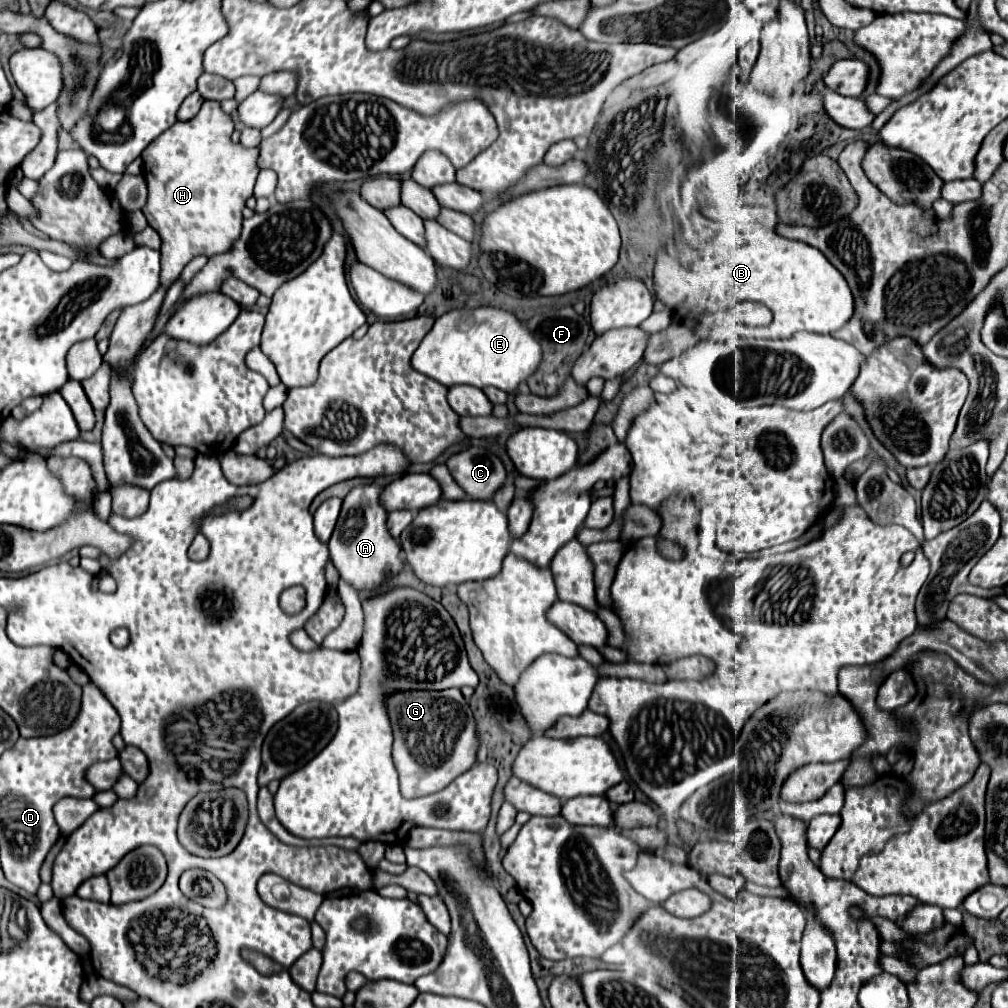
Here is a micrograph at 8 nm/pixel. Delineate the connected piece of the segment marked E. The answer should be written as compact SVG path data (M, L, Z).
M499 308L451 310L435 320L435 326L413 352L411 366L421 374L441 382L443 386L469 384L477 388L495 386L507 394L517 392L517 384L525 382L541 362L541 346L515 314Z

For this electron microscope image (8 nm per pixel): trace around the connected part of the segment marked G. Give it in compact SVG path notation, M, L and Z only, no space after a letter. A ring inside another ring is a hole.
M461 690L393 692L385 700L385 708L393 728L393 762L399 772L403 798L419 798L439 792L475 764L475 720Z

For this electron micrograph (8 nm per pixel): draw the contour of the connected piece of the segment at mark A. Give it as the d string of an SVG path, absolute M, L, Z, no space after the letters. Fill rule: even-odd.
M377 484L353 488L343 500L337 526L331 534L331 560L341 578L357 592L375 590L387 576L395 576L405 568L405 562L401 560L401 548L385 528L387 512L379 504L381 492L383 486Z

